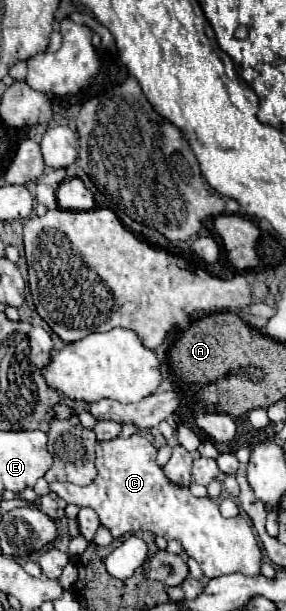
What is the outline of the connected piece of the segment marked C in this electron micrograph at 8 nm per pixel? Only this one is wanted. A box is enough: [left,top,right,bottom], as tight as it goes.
[50,433,262,579]

